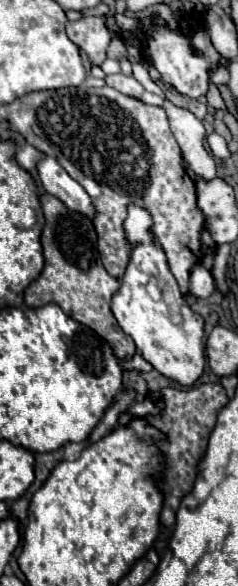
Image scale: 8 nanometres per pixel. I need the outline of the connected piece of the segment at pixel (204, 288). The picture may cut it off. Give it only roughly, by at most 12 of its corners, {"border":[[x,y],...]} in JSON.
{"border":[[193,265],[189,293],[209,297],[215,289],[211,273]]}

